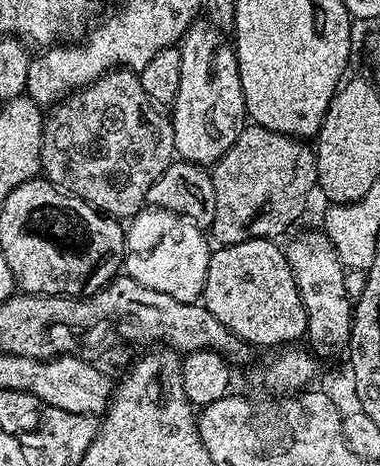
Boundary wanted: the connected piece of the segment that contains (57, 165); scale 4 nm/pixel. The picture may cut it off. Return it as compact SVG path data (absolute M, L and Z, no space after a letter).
M115 68L63 98L42 124L42 174L45 181L115 219L129 220L147 205L146 193L175 161L174 123L150 101L133 70Z

